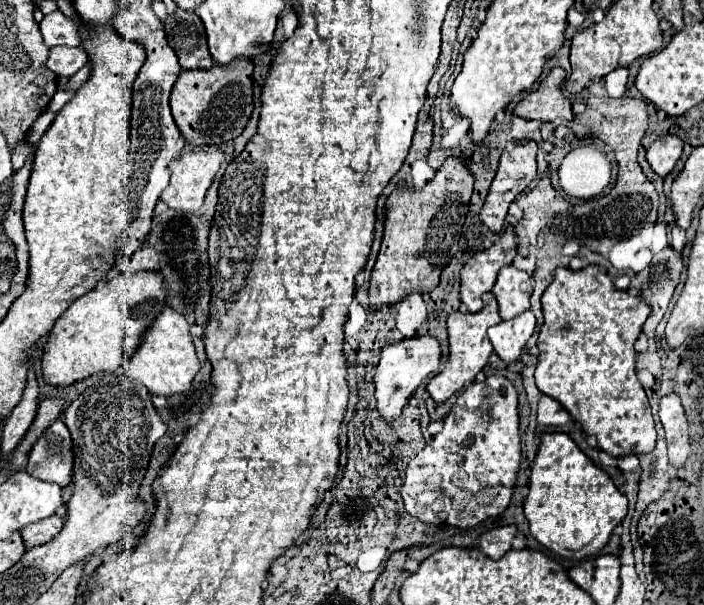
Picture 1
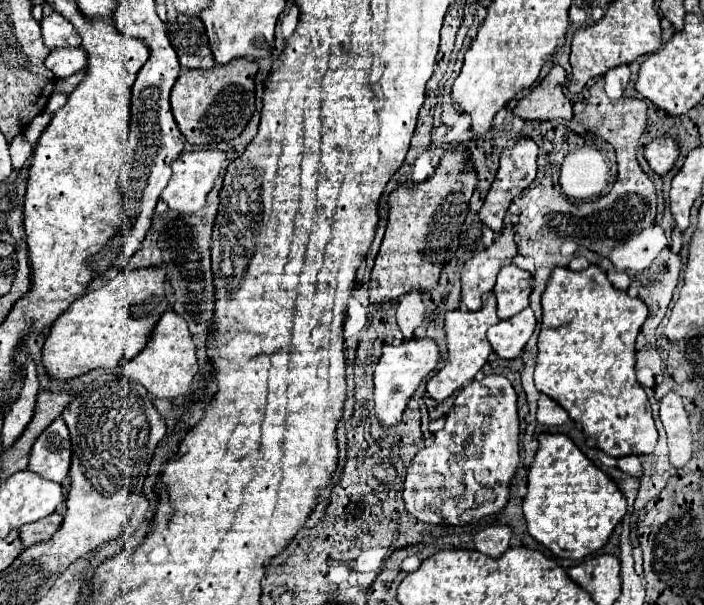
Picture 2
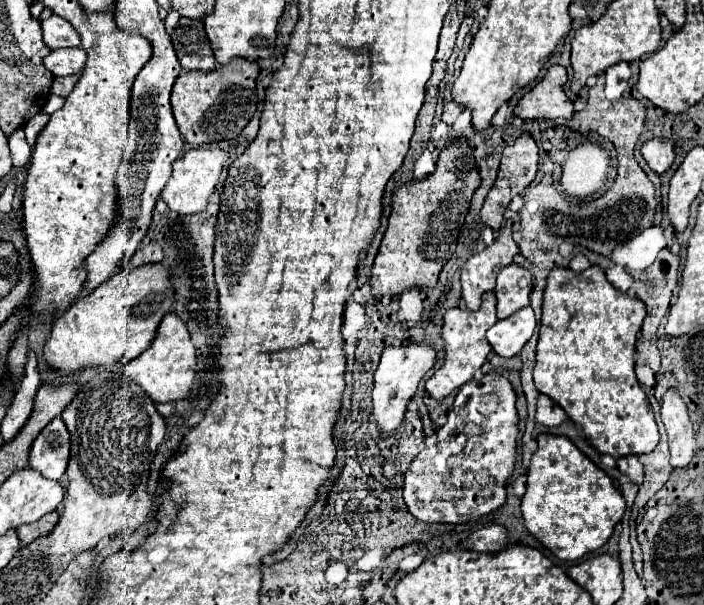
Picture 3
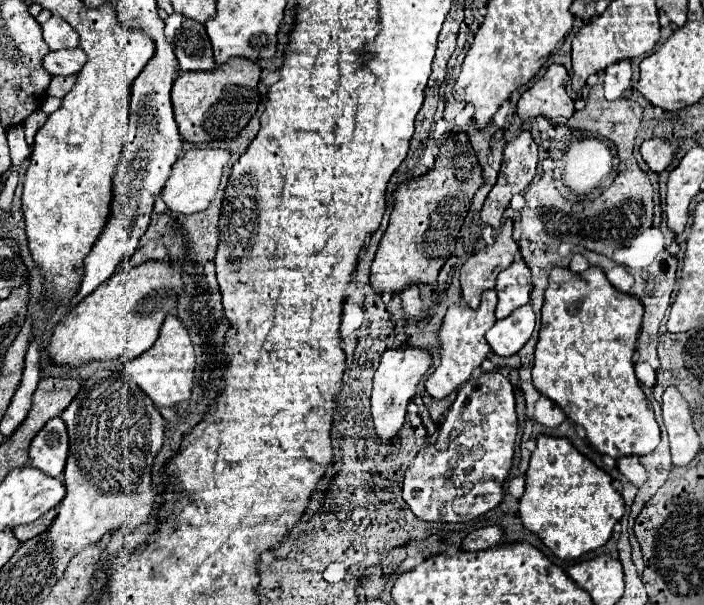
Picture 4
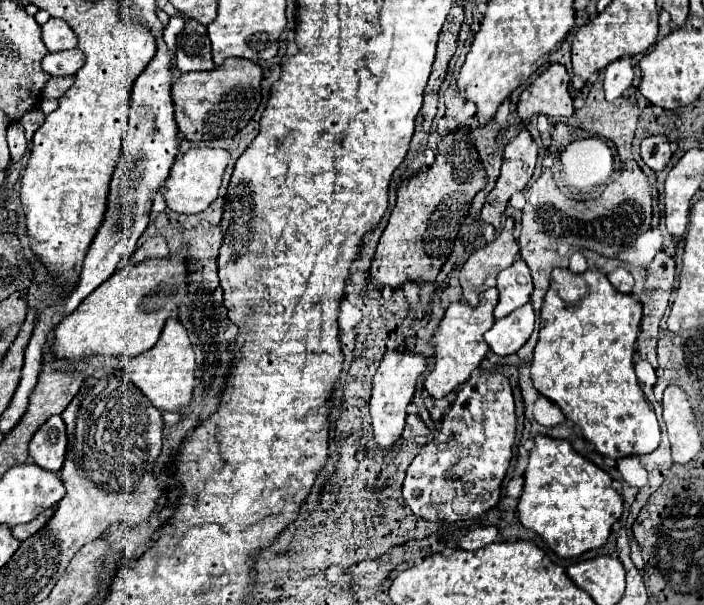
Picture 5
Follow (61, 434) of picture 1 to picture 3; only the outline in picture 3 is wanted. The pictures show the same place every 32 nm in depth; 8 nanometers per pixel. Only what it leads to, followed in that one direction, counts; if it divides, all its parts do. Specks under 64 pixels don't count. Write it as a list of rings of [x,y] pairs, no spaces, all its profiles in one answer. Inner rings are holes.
[[[54,418],[40,434],[38,438],[34,440],[32,444],[32,450],[30,450],[30,468],[32,470],[38,470],[44,478],[50,478],[50,480],[60,480],[66,472],[66,466],[68,466],[68,458],[70,458],[70,438],[68,438],[68,430],[66,430],[66,424],[62,422],[62,418]]]

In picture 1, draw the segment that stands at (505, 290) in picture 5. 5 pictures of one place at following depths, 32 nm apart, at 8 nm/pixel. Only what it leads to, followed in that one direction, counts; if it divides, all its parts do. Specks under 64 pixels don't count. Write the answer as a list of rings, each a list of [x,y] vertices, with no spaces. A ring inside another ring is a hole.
[[[504,266],[498,272],[498,280],[492,288],[492,294],[500,304],[502,320],[516,318],[530,308],[532,276],[514,266]]]

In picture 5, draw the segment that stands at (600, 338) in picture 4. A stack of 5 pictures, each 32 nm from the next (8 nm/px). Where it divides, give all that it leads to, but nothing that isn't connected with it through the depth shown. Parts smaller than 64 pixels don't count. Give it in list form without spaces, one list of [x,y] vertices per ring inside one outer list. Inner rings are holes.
[[[554,268],[540,318],[540,336],[530,366],[534,388],[548,400],[556,402],[564,416],[582,428],[584,438],[592,442],[602,456],[618,460],[632,454],[642,456],[654,452],[660,442],[660,426],[654,408],[648,404],[636,380],[632,364],[642,318],[642,304],[638,298],[632,294],[620,294],[600,270],[574,274],[566,268]]]

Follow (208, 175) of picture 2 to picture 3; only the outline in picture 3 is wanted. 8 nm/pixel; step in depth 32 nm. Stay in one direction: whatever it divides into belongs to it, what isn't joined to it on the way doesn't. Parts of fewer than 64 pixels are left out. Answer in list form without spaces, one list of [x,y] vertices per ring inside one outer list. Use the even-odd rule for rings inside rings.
[[[196,148],[196,150],[184,152],[184,156],[180,156],[172,164],[172,176],[160,194],[162,200],[168,204],[170,210],[174,210],[178,214],[196,214],[198,210],[204,210],[210,194],[214,192],[214,186],[220,178],[220,172],[222,172],[222,166],[226,160],[228,160],[228,152],[218,150],[218,148],[214,148],[214,150]]]

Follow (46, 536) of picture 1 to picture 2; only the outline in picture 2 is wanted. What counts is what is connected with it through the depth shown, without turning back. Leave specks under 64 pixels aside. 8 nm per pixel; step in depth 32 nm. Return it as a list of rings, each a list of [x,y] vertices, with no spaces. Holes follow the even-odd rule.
[[[50,514],[38,522],[32,522],[32,524],[26,524],[20,528],[20,538],[22,538],[22,544],[28,548],[28,546],[34,546],[38,542],[44,542],[44,540],[50,540],[58,528],[62,524],[62,516],[60,514]]]

